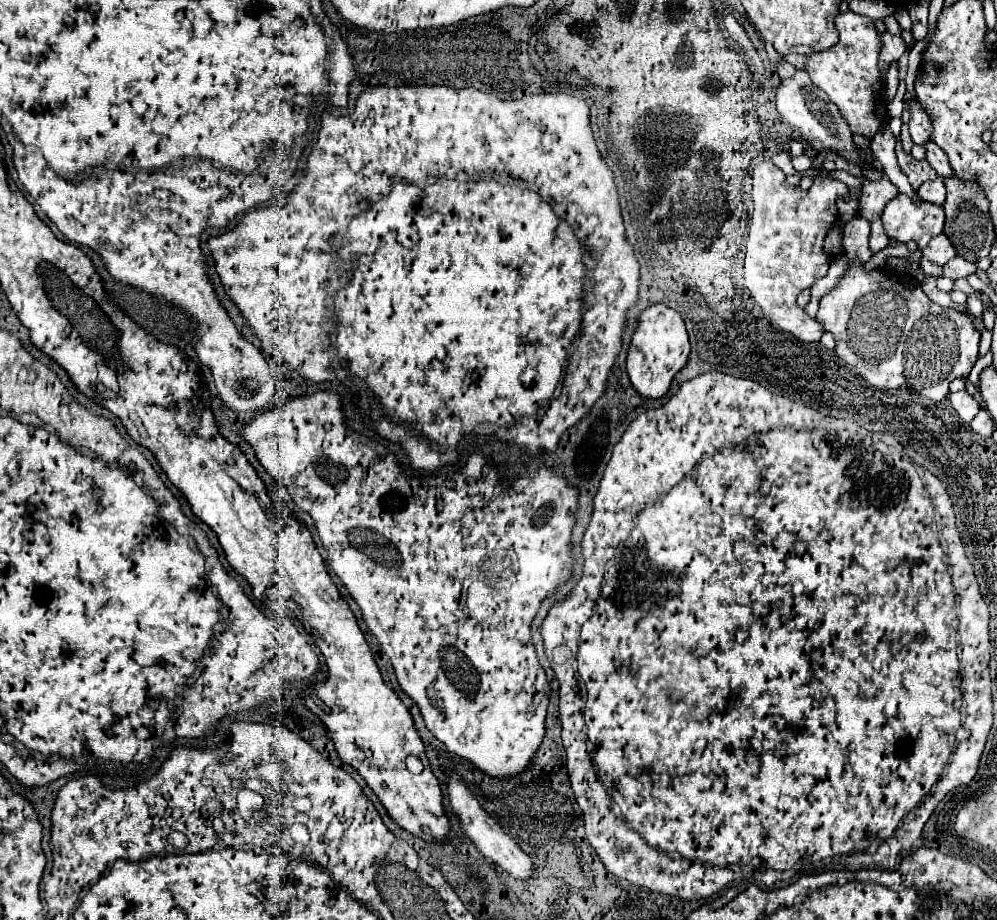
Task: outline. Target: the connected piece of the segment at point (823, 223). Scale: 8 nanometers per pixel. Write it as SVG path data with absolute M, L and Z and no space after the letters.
M761 162L753 170L755 212L747 222L750 225L751 219L745 258L745 286L753 300L777 326L781 326L781 330L803 342L819 342L825 332L815 318L805 314L795 298L829 270L831 256L823 252L823 240L831 226L839 220L835 206L839 194L847 194L847 186L839 180L817 178L809 190L801 190L799 186L789 186L785 182L785 174L773 162Z

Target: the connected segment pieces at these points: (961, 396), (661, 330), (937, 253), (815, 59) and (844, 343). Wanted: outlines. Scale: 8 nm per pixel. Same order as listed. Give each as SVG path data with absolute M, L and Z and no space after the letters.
M961 390L961 392L955 392L949 396L951 400L951 406L955 408L955 412L965 420L965 422L971 422L977 412L981 410L981 404L967 392L967 390Z
M665 304L647 306L637 318L637 328L633 332L627 352L627 374L631 384L641 396L647 398L665 396L673 376L687 364L689 350L691 348L689 348L685 322L679 316L679 312L675 312Z
M939 234L937 238L933 238L929 242L929 246L923 248L923 258L939 264L939 266L945 266L953 256L955 256L955 248L953 244L949 242L949 238L945 234Z
M855 12L837 14L835 26L839 32L837 46L821 54L813 54L811 58L805 58L807 72L813 84L819 86L823 92L827 92L829 100L839 108L851 132L863 134L865 138L873 138L887 118L881 76L877 70L877 54L881 46L879 34L871 18Z
M851 262L837 286L821 298L817 320L835 336L837 356L845 364L853 366L869 386L889 390L889 394L893 394L893 390L917 390L917 394L921 394L921 398L929 398L929 402L947 400L949 382L971 372L981 338L969 316L931 302L913 276L897 270L865 272L859 262Z

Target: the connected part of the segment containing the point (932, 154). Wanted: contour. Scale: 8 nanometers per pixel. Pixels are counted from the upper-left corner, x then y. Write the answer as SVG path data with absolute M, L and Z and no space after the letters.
M929 142L925 146L927 150L927 162L931 164L931 168L935 168L935 172L941 176L941 178L951 178L953 176L953 170L949 166L949 160L945 156L945 152L941 148L937 148L937 144Z

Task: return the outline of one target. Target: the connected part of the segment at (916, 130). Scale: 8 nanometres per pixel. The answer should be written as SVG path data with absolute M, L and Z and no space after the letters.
M915 100L909 102L909 110L911 110L909 134L915 144L925 146L925 142L929 142L929 134L931 134L931 120Z

